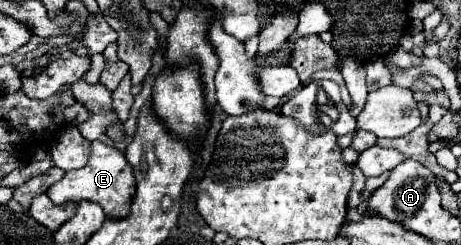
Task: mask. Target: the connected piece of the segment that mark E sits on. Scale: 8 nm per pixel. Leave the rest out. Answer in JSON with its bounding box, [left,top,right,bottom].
[47,141,135,217]

